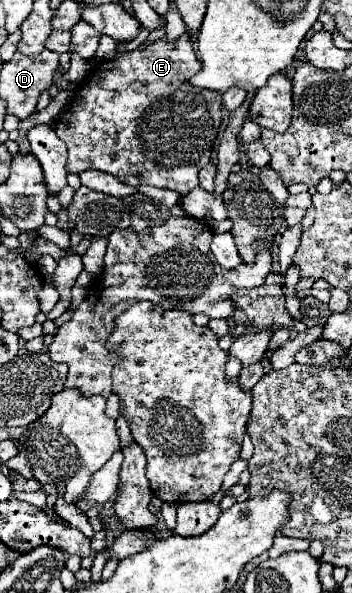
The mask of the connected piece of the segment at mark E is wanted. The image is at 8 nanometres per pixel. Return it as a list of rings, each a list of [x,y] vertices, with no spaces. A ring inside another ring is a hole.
[[[188,36],[176,42],[160,40],[148,48],[138,48],[96,64],[56,124],[56,134],[68,148],[66,170],[72,174],[90,168],[102,170],[130,186],[148,184],[176,190],[182,196],[194,190],[198,186],[198,172],[210,162],[214,140],[222,124],[222,94],[192,86],[190,78],[196,72],[200,72],[200,62],[194,52],[194,42]]]

